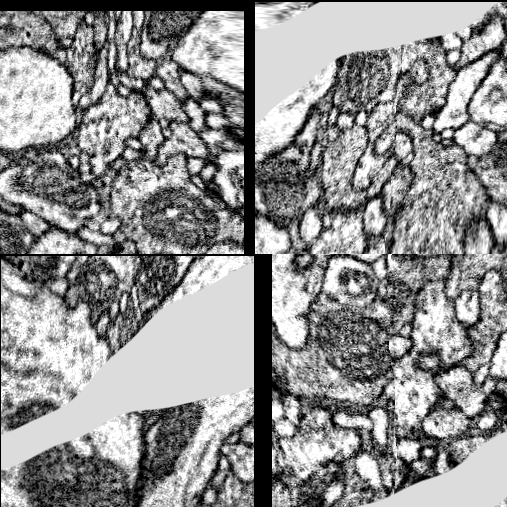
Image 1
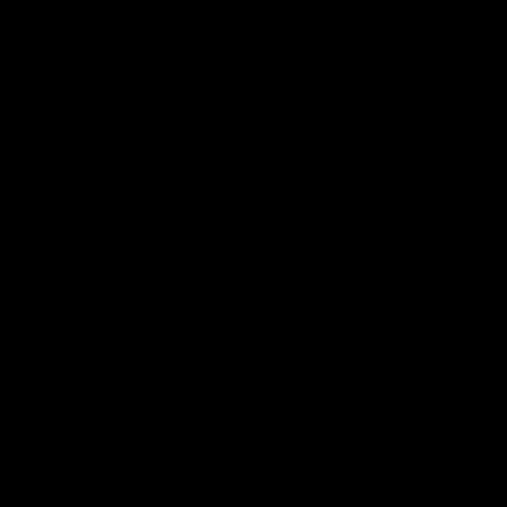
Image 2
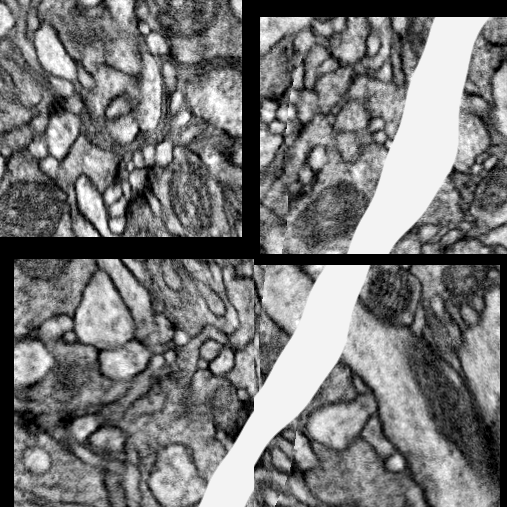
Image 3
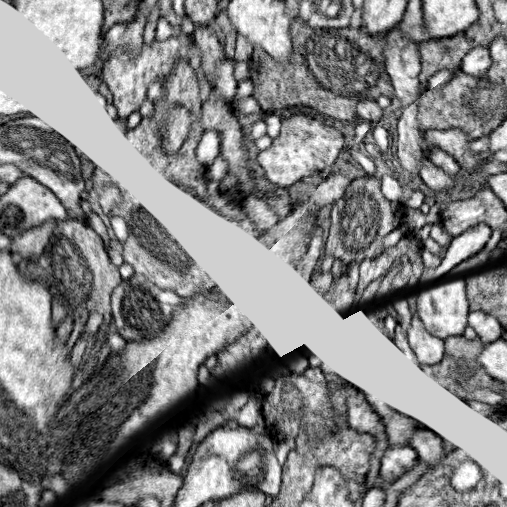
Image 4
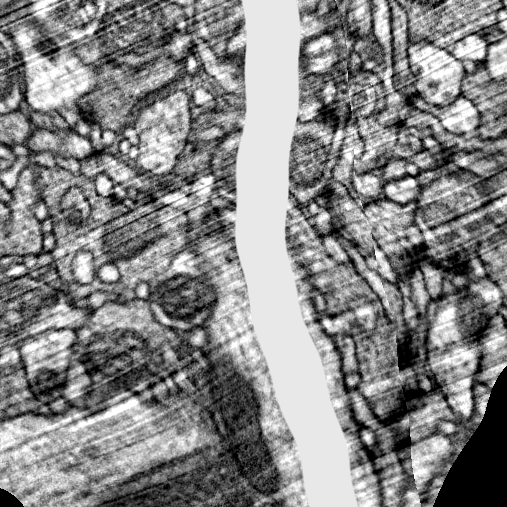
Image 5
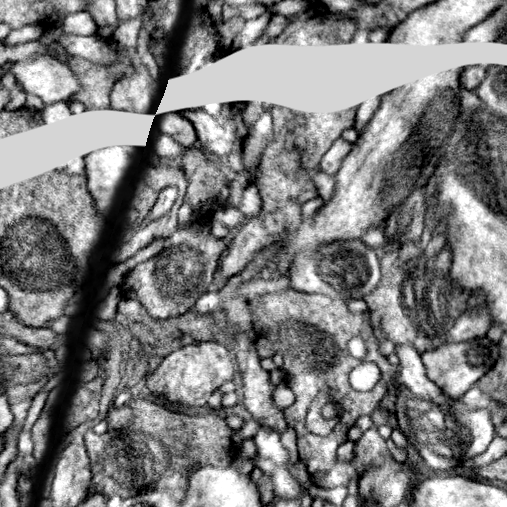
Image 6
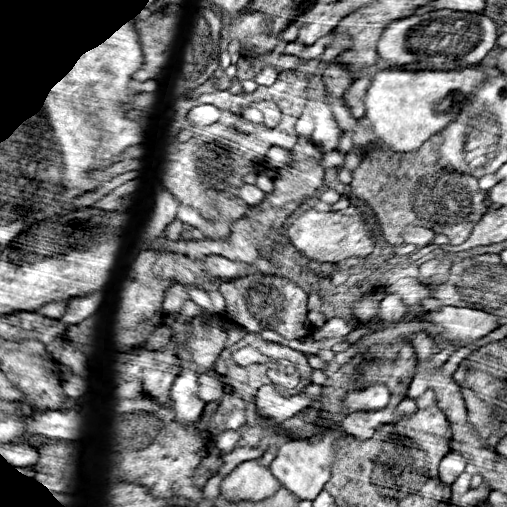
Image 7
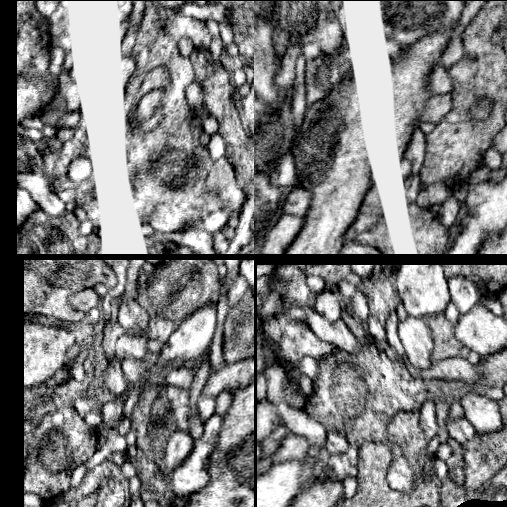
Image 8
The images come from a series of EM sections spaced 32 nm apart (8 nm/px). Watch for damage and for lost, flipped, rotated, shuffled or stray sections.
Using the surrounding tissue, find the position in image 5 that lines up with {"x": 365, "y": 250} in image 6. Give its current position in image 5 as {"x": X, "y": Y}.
{"x": 193, "y": 323}

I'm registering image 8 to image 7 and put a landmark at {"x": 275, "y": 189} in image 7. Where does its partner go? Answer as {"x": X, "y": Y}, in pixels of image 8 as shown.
{"x": 218, "y": 120}

